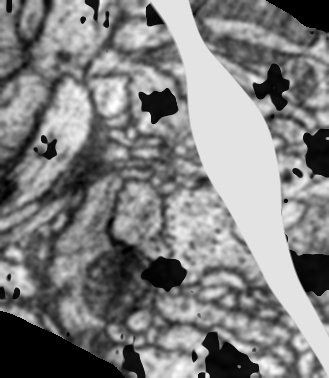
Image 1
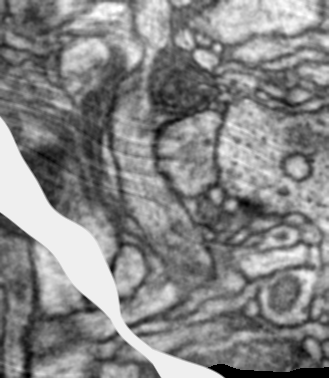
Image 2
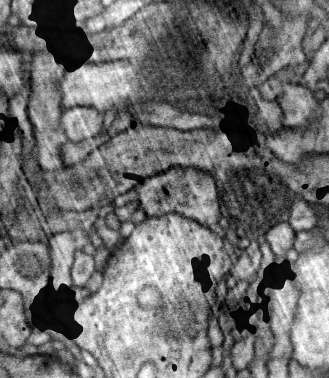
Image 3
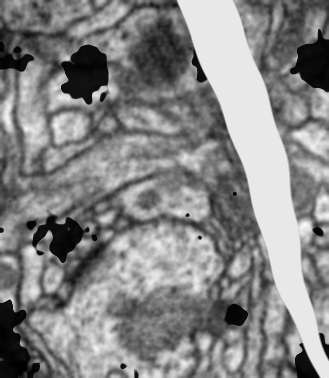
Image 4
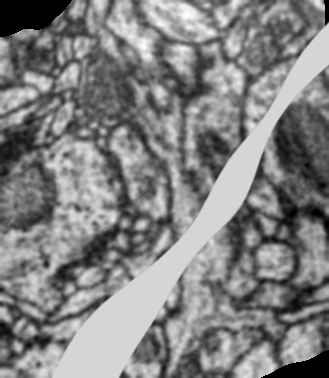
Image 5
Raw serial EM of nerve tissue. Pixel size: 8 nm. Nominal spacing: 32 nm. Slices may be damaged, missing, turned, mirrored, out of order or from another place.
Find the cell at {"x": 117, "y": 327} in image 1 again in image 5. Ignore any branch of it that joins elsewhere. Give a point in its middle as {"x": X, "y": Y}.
{"x": 80, "y": 47}

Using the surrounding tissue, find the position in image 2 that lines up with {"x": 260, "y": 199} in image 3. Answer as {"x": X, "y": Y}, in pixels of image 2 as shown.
{"x": 178, "y": 77}

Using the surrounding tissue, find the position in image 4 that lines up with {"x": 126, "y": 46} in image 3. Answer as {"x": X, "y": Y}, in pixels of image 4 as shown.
{"x": 119, "y": 48}

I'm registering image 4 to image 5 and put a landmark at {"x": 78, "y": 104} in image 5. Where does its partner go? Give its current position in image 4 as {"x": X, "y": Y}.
{"x": 244, "y": 240}

